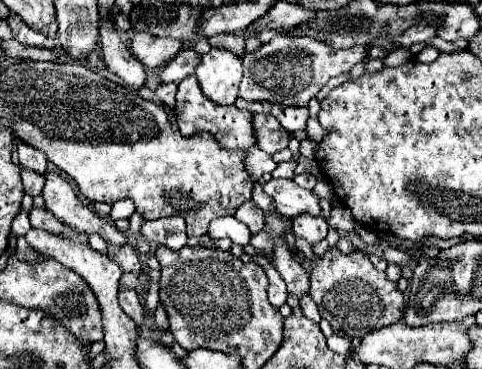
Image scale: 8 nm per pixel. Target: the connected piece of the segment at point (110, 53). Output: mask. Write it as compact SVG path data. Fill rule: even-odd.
M101 18L99 34L101 34L101 44L103 44L101 52L107 70L117 74L125 84L133 86L135 90L141 88L145 84L145 66L137 58L133 58L129 48L117 36L113 18Z

